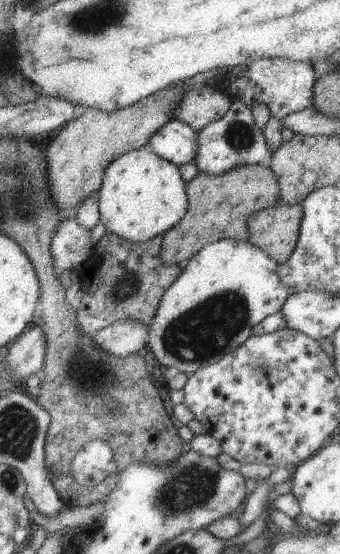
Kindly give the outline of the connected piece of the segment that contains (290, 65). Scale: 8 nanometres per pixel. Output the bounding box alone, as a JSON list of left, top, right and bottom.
[214,58,318,119]

